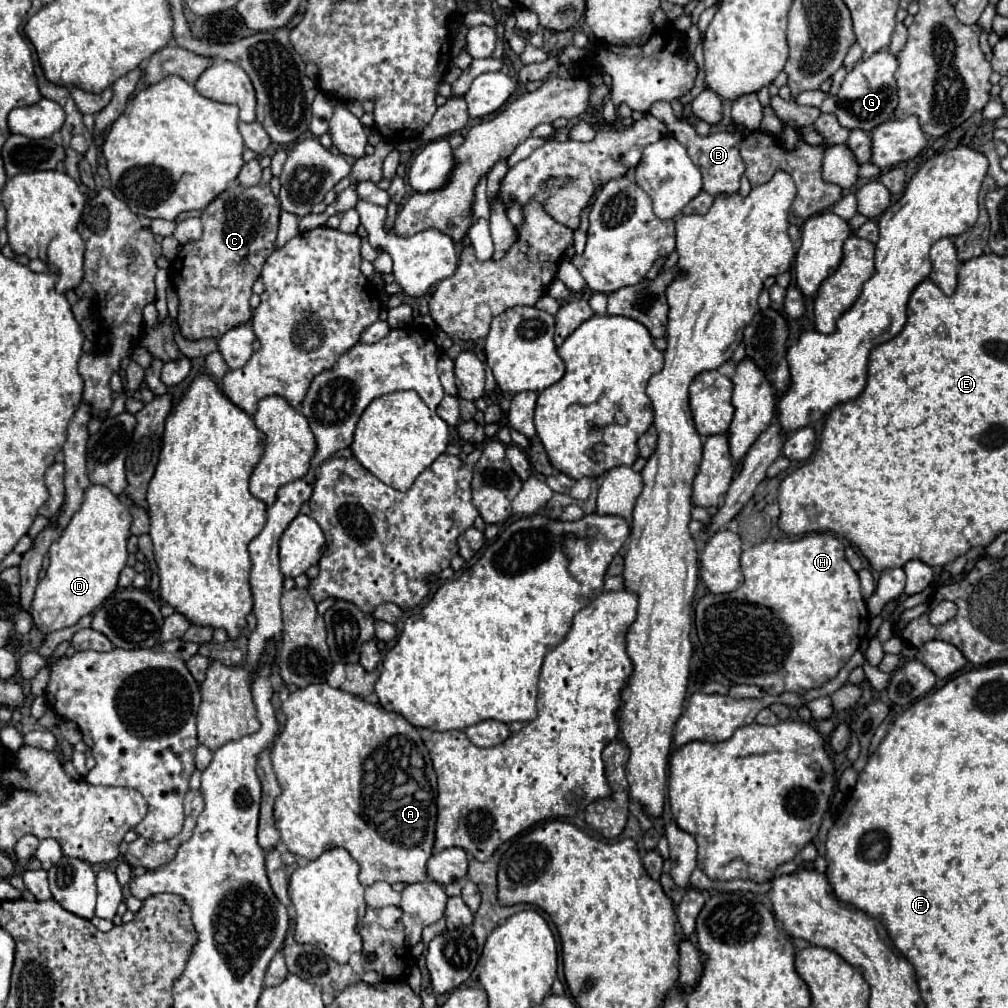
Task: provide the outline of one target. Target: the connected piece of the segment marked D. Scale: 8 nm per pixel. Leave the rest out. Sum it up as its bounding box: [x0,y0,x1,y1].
[31,485,131,633]

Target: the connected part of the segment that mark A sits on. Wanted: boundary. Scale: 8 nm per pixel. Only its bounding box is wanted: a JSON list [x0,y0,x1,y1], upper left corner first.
[271,683,437,887]

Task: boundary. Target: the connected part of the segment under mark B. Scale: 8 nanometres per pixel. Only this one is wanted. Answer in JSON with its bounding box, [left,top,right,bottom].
[649,101,751,195]

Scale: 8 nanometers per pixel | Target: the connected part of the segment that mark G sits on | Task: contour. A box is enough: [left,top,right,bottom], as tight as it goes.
[821,49,899,131]

